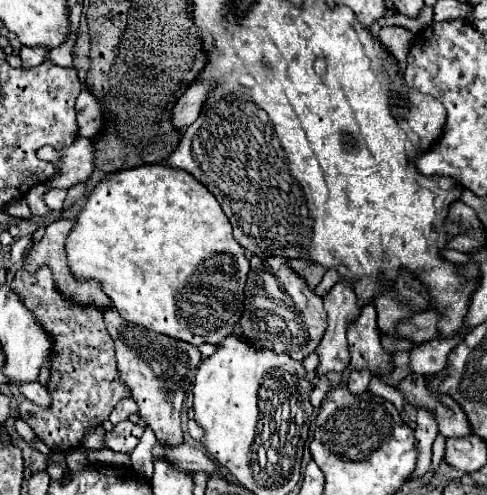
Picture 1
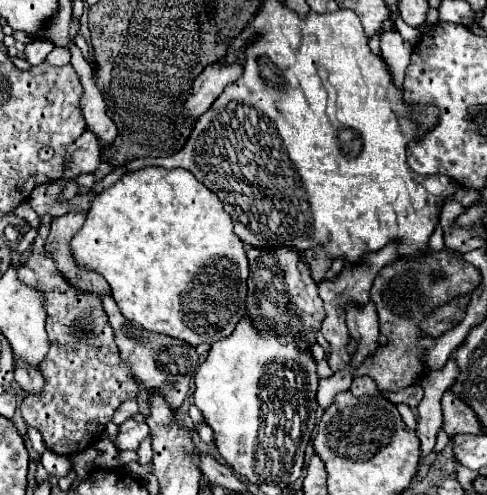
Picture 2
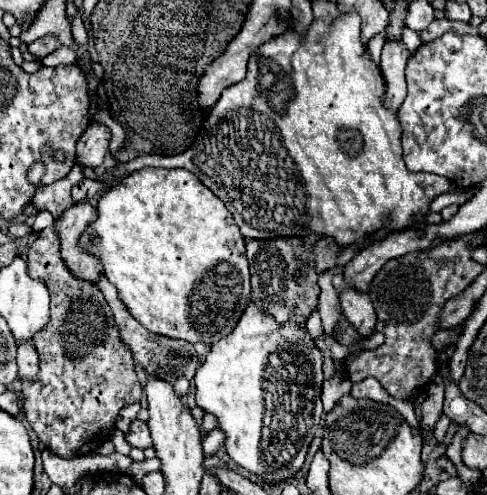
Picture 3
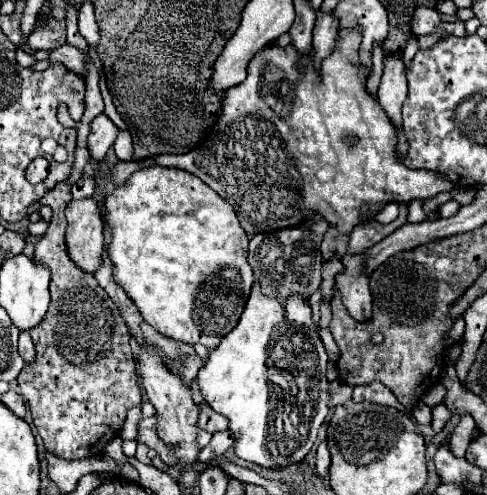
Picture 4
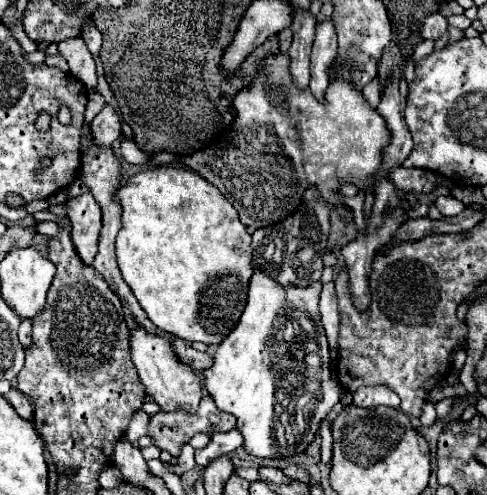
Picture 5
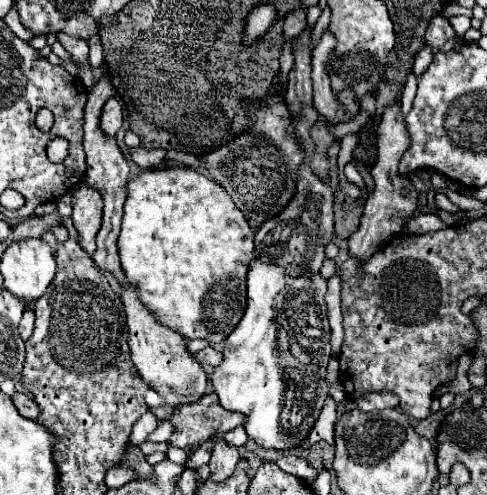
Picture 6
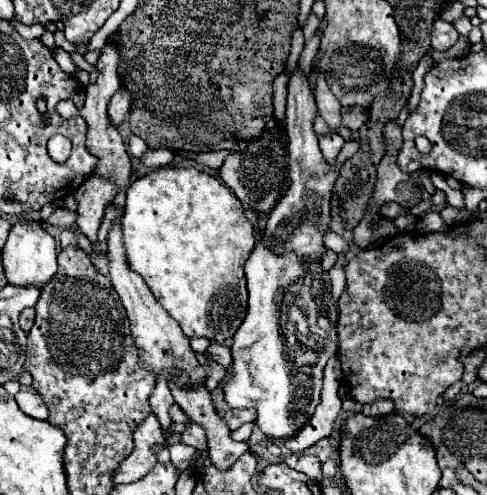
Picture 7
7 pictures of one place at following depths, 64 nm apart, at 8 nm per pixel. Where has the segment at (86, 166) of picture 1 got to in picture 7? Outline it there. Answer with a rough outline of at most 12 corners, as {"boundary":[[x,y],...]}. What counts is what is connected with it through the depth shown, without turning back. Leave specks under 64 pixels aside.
{"boundary":[[126,90],[112,96],[108,118],[120,126],[130,110],[132,96]]}

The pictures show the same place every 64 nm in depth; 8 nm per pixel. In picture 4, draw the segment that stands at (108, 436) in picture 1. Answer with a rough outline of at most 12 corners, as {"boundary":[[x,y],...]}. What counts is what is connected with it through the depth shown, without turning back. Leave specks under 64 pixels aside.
{"boundary":[[156,416],[138,422],[136,442],[154,448],[166,464],[168,448],[156,440]]}

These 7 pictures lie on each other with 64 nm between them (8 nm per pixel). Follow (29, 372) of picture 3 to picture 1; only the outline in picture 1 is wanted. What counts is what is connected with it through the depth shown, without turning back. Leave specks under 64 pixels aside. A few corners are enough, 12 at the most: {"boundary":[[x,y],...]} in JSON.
{"boundary":[[38,382],[20,384],[22,392],[36,406],[50,408],[52,398]]}

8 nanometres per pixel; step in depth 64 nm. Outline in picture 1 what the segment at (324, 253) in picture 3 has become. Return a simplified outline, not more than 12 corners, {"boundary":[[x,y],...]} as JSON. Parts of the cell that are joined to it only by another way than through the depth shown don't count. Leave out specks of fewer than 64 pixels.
{"boundary":[[289,260],[288,265],[312,290],[320,284],[322,266]]}

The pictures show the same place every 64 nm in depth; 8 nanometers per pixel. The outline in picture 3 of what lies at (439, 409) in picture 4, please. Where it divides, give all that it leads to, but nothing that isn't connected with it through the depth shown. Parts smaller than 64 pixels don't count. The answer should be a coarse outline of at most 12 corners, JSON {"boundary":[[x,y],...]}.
{"boundary":[[442,414],[433,434],[437,443],[443,443],[450,419]]}

